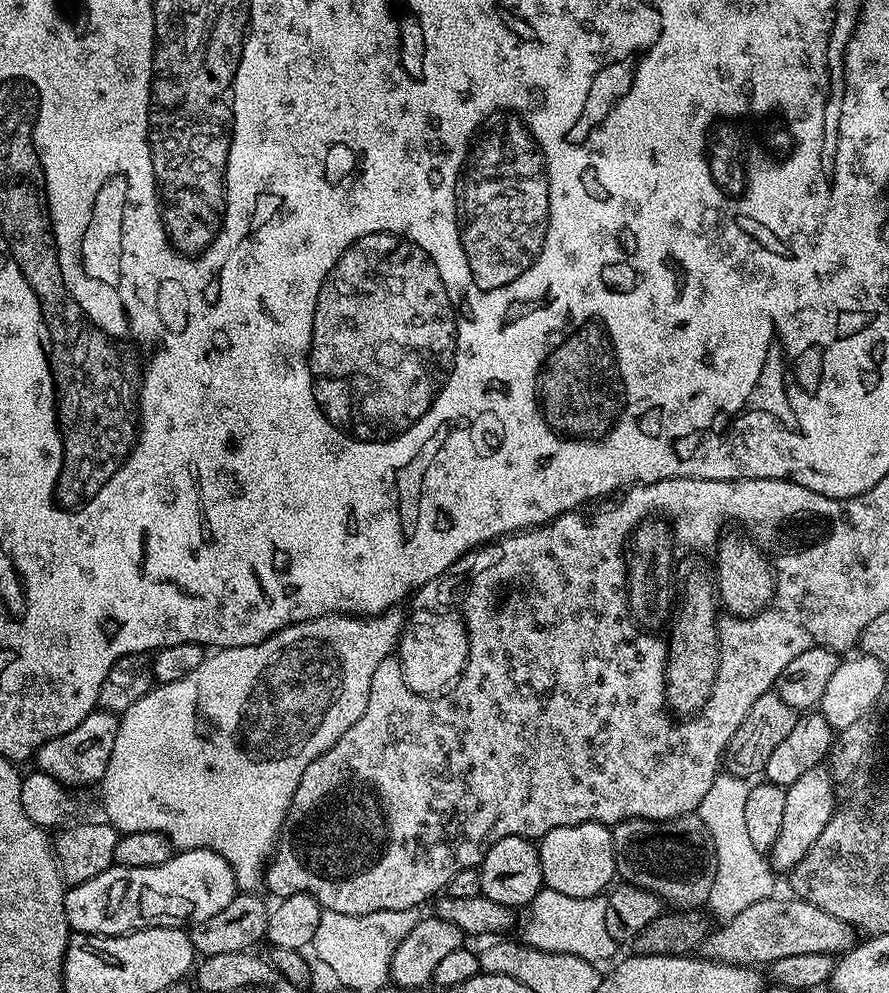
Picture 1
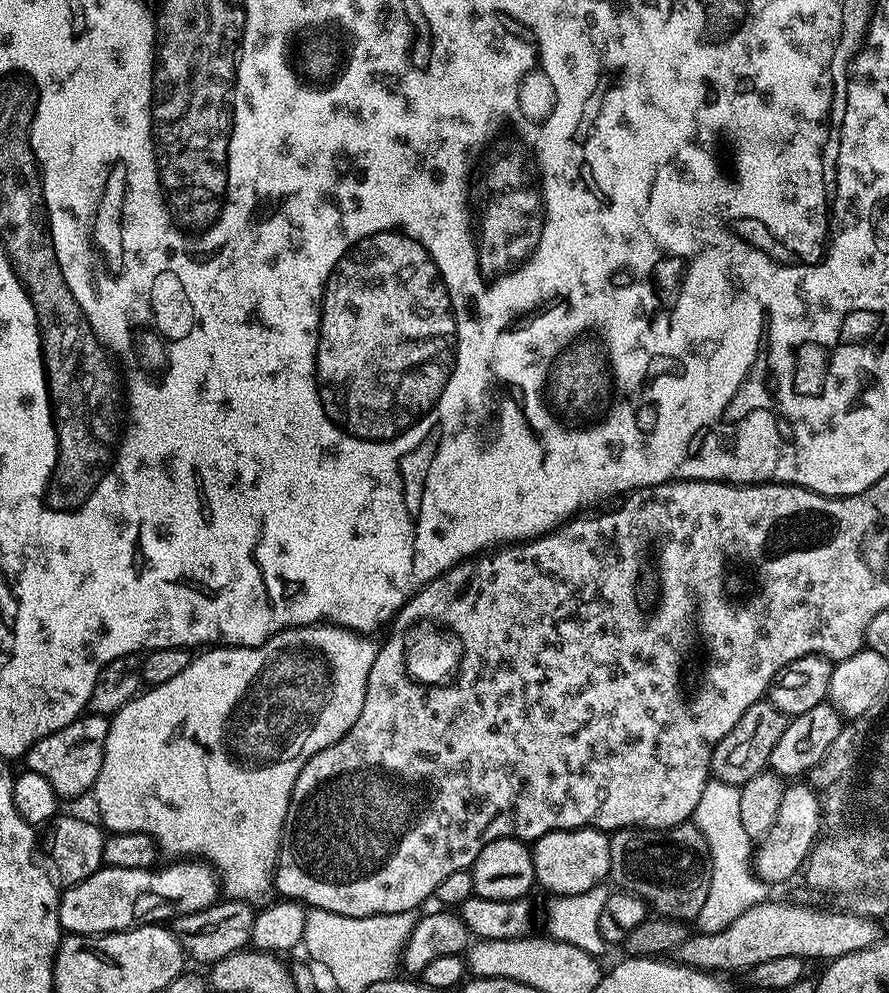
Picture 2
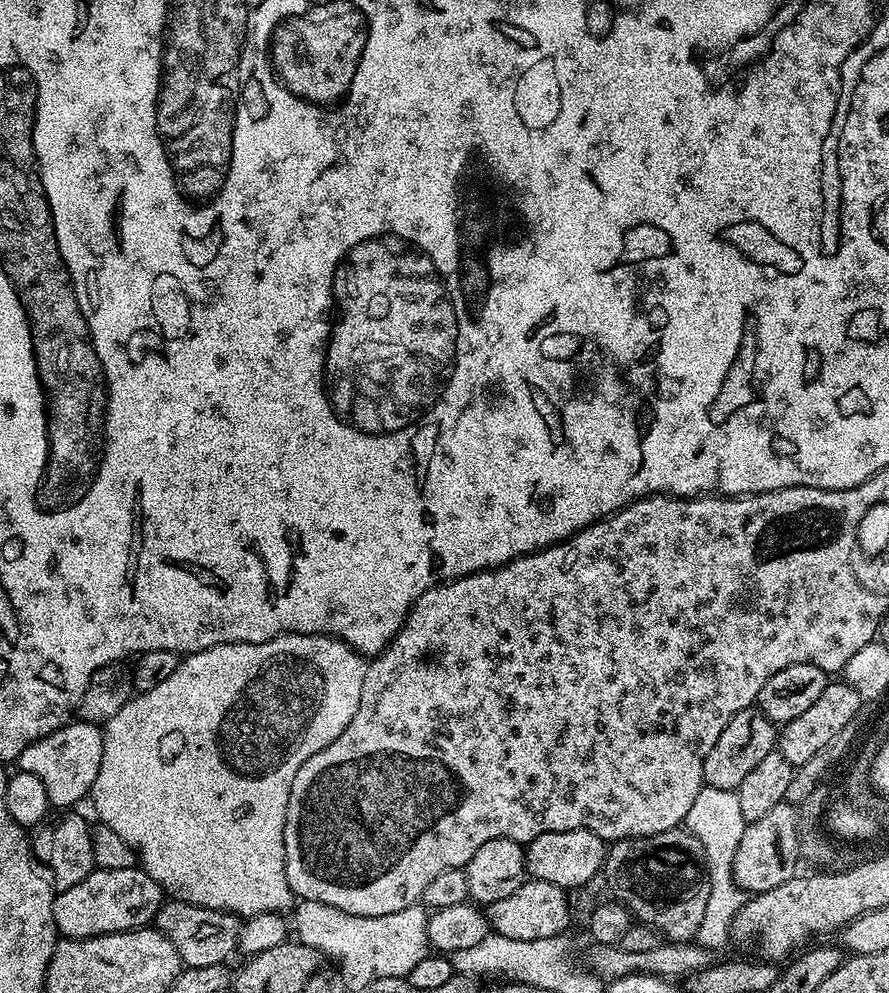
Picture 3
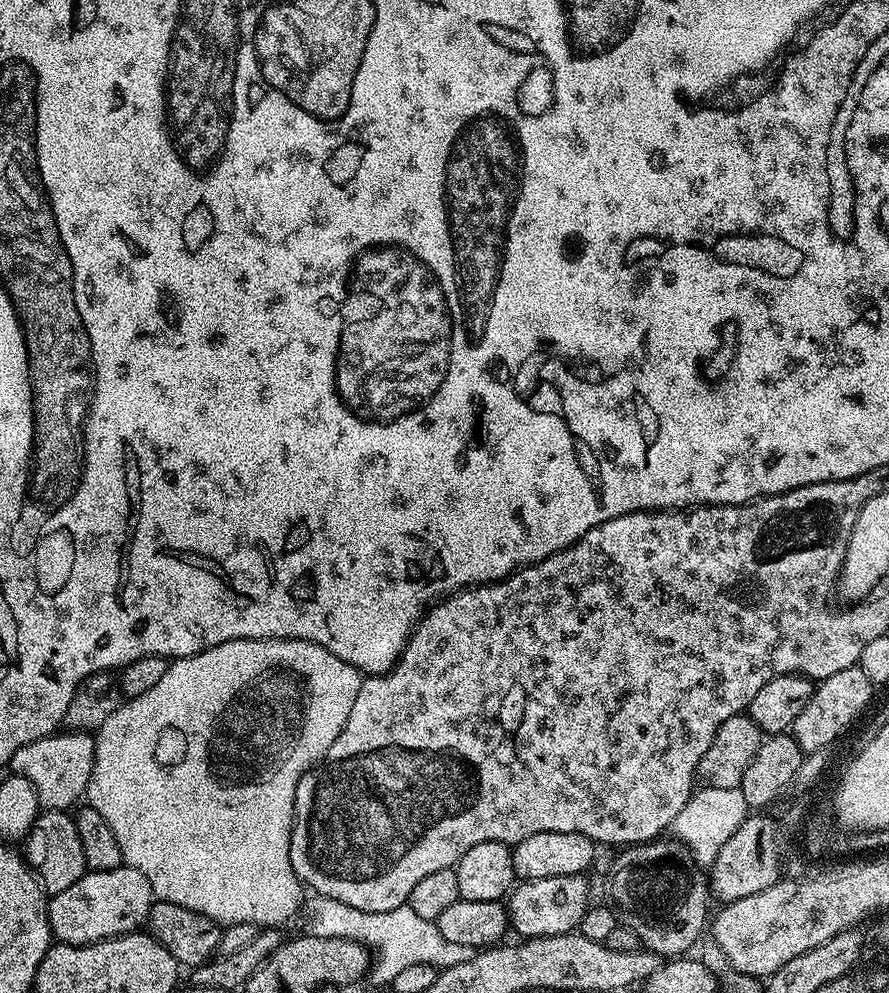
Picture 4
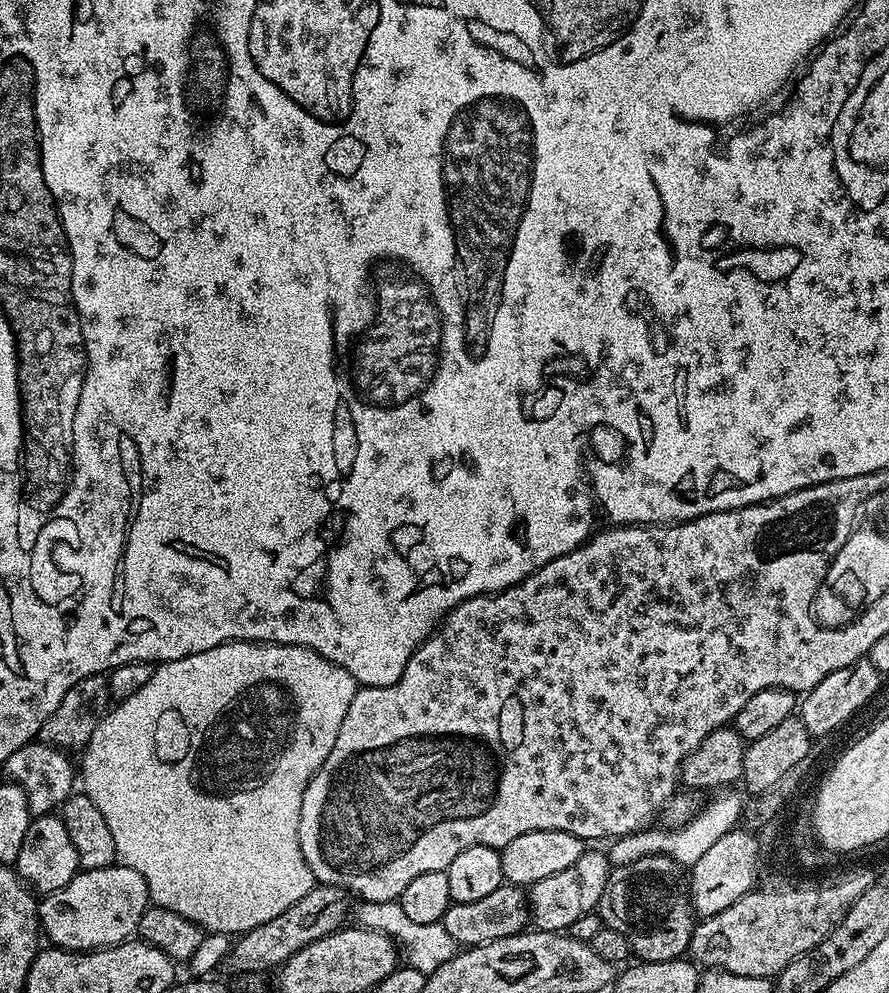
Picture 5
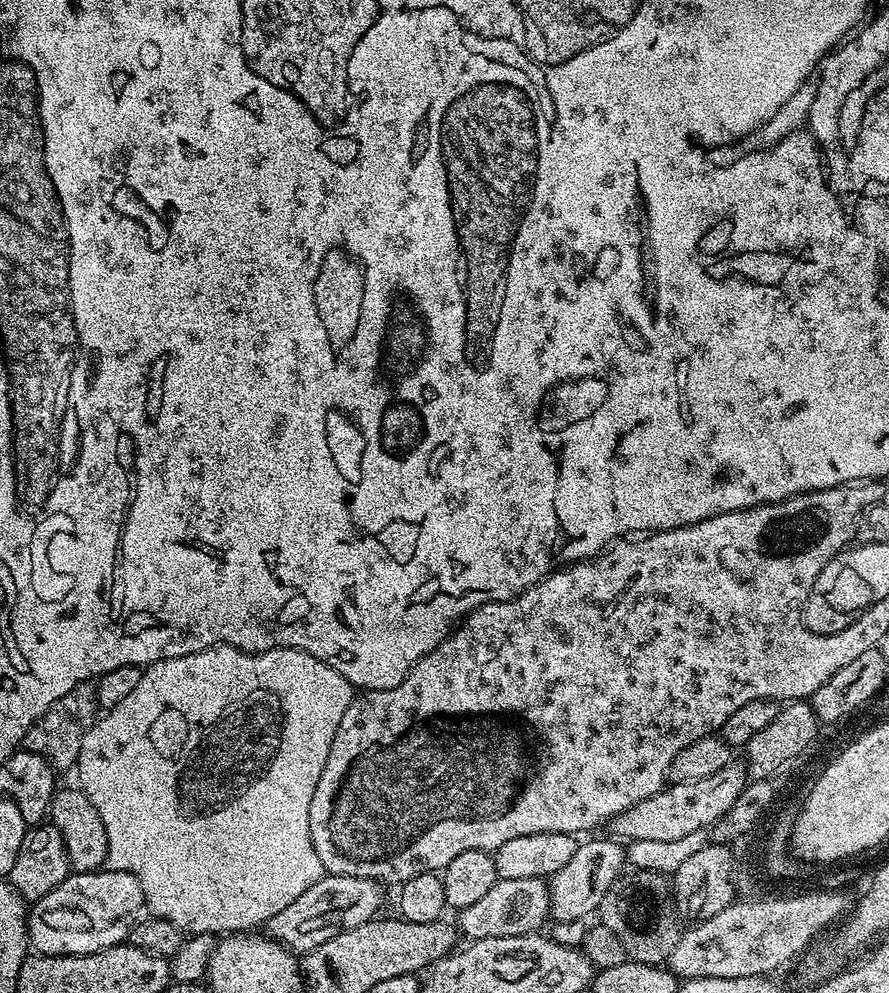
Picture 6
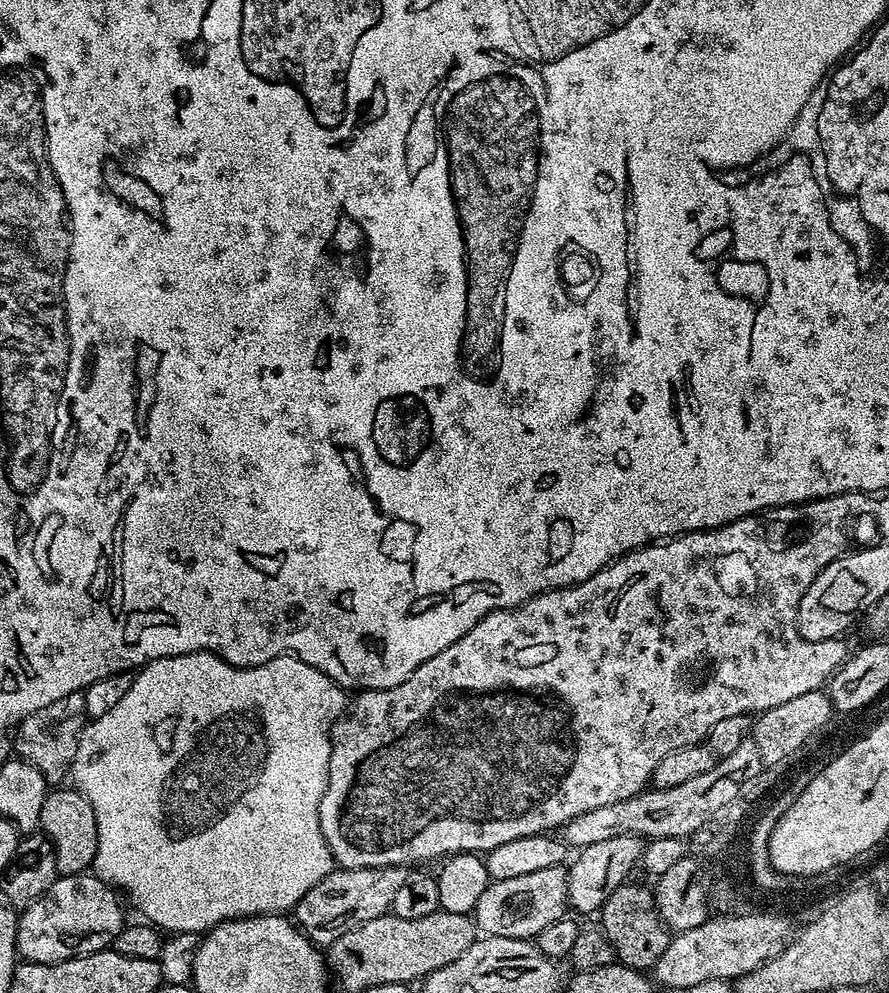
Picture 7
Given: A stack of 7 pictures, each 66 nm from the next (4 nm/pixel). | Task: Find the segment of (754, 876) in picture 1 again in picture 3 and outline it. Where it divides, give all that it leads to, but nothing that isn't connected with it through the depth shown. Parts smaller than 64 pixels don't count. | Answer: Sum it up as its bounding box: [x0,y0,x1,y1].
[683,786,746,950]

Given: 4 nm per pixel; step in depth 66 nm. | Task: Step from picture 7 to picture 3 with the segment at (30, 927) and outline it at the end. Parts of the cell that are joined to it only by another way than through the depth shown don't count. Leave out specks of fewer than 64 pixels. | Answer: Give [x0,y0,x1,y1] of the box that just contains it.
[54,866,166,940]

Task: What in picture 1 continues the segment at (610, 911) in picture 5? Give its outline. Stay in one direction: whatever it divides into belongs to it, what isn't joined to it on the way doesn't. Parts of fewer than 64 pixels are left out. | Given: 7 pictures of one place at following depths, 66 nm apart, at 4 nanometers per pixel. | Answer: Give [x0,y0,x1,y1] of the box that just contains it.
[612,814,716,912]

